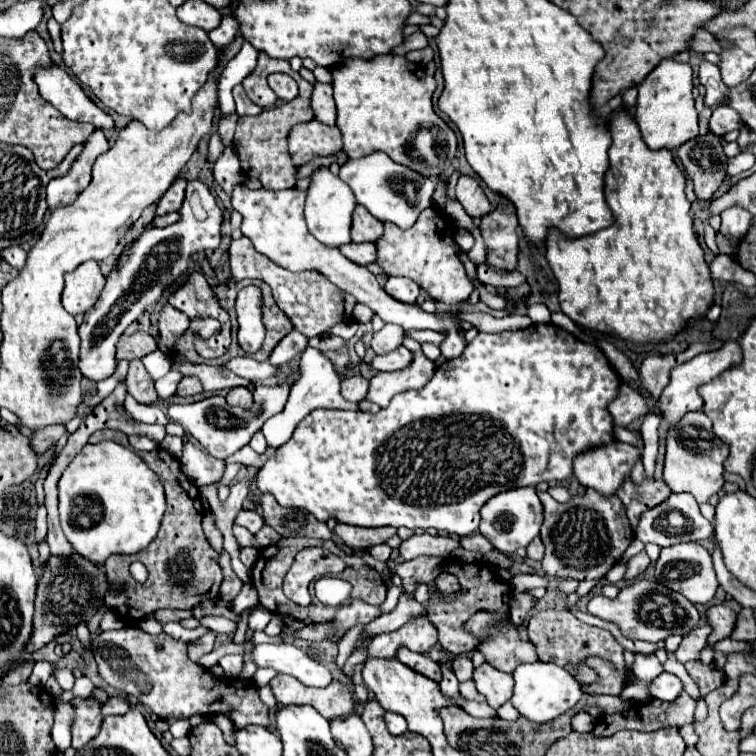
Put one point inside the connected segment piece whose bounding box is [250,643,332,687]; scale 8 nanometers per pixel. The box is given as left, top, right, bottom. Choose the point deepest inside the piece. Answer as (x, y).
(286, 658)

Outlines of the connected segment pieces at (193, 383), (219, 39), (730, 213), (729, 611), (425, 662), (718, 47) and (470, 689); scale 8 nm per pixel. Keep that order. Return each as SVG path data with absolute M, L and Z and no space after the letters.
M184 377L178 383L178 389L176 389L178 397L188 397L188 395L196 395L196 393L202 393L202 385L196 377Z
M222 15L222 21L220 21L218 29L208 33L210 41L220 49L226 49L226 45L234 39L234 35L236 35L236 21L234 21L232 15Z
M730 207L722 213L722 227L720 227L720 233L734 241L734 245L740 243L742 235L746 235L746 231L750 229L750 219L752 215L742 209L742 207Z
M734 601L734 603L720 603L720 605L712 605L706 609L706 617L708 617L708 625L712 627L712 633L708 635L708 643L716 643L724 637L728 637L734 629L734 621L736 615L742 607Z
M400 647L400 649L396 651L396 659L402 661L404 665L412 667L414 671L418 671L418 673L434 679L434 681L440 681L440 679L442 679L440 665L438 665L436 661L432 661L428 655L420 655L420 653L414 653L414 651L406 649L406 647Z
M700 31L700 33L696 33L696 37L694 37L694 41L692 41L692 49L694 51L700 51L700 53L708 53L708 51L716 51L716 53L722 53L722 43L712 35L712 33L708 33L708 31Z
M466 681L460 685L460 693L466 697L466 699L474 699L474 701L486 701L486 697L482 697L476 687L474 687L474 681Z

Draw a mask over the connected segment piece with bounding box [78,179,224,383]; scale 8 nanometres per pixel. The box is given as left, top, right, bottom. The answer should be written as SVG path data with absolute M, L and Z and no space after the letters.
M188 181L186 197L180 219L168 227L144 227L130 247L118 257L116 267L106 275L106 285L100 299L92 309L84 313L80 325L80 371L90 381L98 383L114 373L116 367L116 341L126 331L126 327L140 317L148 307L154 307L164 291L188 275L188 265L194 255L206 249L216 249L222 239L222 211L210 193L210 189L200 181Z

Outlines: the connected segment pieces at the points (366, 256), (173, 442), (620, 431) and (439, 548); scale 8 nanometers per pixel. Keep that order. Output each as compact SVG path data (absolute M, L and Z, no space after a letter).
M346 243L340 245L338 251L348 257L350 261L358 263L358 265L368 265L372 261L376 261L376 247L374 243Z
M166 435L160 447L167 450L168 453L172 453L172 457L178 457L178 459L182 457L182 437L172 437L172 435Z
M614 427L614 437L615 439L622 441L624 443L629 443L634 446L637 446L640 449L643 449L644 443L640 435L628 430L625 427Z
M428 533L424 535L412 535L410 539L404 539L402 545L398 547L400 559L410 561L420 555L450 555L452 549L456 549L458 543L450 537L432 537Z

